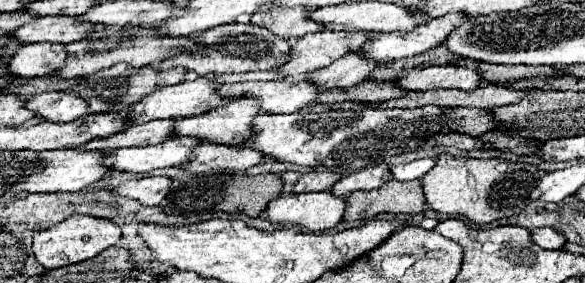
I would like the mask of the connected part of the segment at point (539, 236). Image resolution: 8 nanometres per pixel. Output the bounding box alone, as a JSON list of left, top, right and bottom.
[530,227,566,249]

